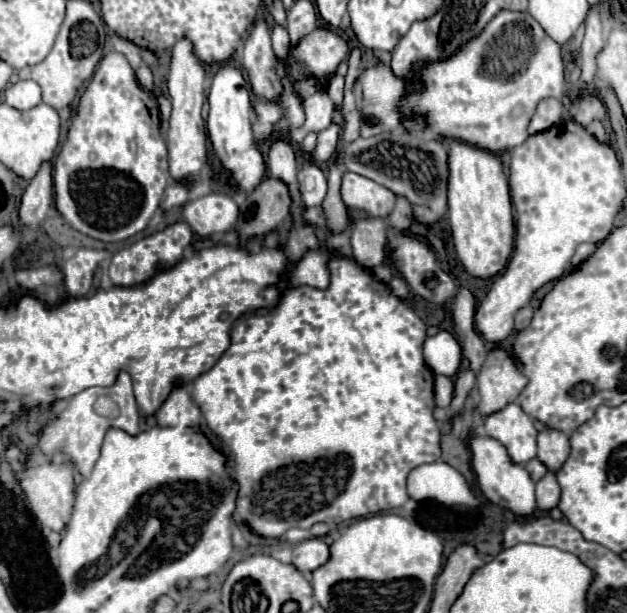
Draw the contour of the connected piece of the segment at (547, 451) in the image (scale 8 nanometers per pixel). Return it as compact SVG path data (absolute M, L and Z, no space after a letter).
M545 429L537 437L537 459L549 469L557 471L569 455L569 437L561 431Z

